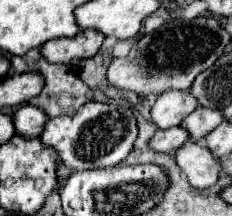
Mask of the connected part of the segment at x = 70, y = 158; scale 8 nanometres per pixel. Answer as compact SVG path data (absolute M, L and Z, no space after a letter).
M88 101L72 117L62 115L62 117L50 119L44 125L40 143L44 147L54 149L58 155L58 161L66 165L72 173L76 173L86 169L106 169L106 167L118 165L132 151L136 135L138 135L136 119L130 107Z

